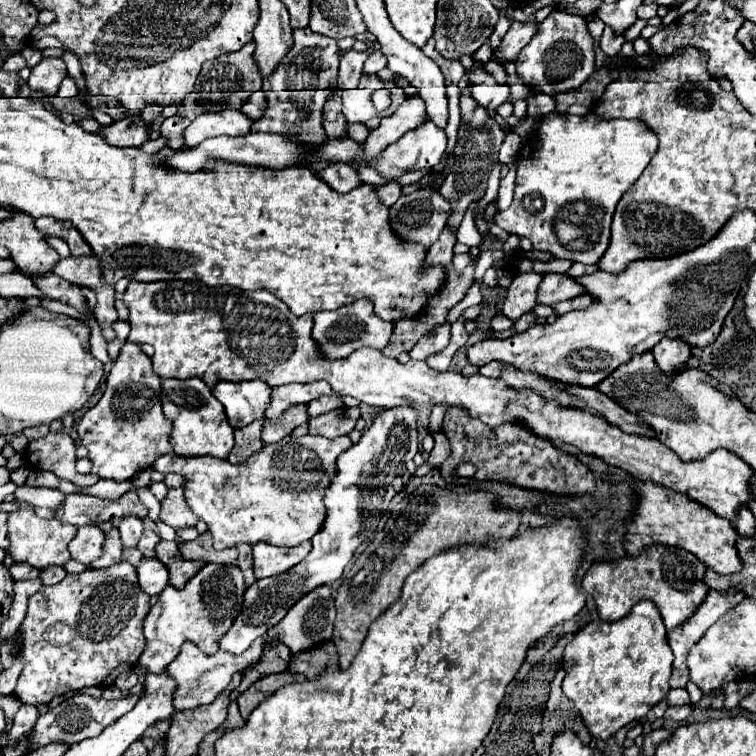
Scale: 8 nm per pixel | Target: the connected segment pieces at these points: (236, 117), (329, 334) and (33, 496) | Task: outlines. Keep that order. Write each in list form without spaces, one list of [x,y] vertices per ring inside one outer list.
[[[240,109],[204,113],[204,115],[198,115],[188,125],[188,129],[184,131],[184,143],[188,147],[194,147],[194,145],[200,145],[208,137],[218,137],[218,135],[242,137],[250,133],[250,125],[252,125],[252,119]]]
[[[358,299],[334,311],[320,311],[314,315],[314,339],[322,345],[322,349],[326,349],[328,357],[348,357],[354,349],[360,347],[384,349],[390,339],[392,327],[394,323],[380,319],[374,311],[374,305],[364,299]]]
[[[20,485],[14,495],[16,495],[18,501],[26,501],[30,505],[48,507],[48,509],[58,507],[62,503],[62,499],[64,499],[64,493],[60,493],[56,489],[48,489],[48,487],[28,487],[28,485]]]

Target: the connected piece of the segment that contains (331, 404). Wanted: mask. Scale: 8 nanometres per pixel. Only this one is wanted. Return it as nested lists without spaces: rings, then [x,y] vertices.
[[[324,395],[324,397],[320,397],[320,399],[314,399],[314,401],[310,401],[310,415],[314,417],[314,415],[320,415],[320,413],[326,413],[326,411],[334,411],[334,409],[344,409],[344,403],[342,403],[342,399],[338,397],[338,395]]]

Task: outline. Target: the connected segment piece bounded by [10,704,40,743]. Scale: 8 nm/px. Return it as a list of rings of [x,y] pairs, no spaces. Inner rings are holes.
[[[22,704],[14,717],[14,725],[10,729],[10,741],[18,741],[18,737],[26,735],[38,721],[40,711],[33,705]]]

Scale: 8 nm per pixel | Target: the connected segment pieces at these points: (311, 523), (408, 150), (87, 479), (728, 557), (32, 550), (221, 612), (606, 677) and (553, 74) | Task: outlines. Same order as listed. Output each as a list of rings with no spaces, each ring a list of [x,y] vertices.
[[[304,435],[298,439],[284,437],[278,445],[264,445],[258,453],[248,457],[240,465],[232,465],[228,461],[216,457],[182,457],[176,453],[168,453],[160,457],[154,469],[162,475],[178,473],[186,479],[186,501],[190,509],[208,525],[214,537],[214,549],[228,549],[240,543],[268,543],[276,547],[294,547],[304,541],[310,541],[324,525],[326,507],[324,507],[324,493],[330,487],[332,479],[336,477],[336,459],[342,451],[352,445],[350,437],[326,439],[326,437],[312,437]]]
[[[432,121],[422,123],[418,129],[404,133],[396,143],[386,147],[386,153],[372,163],[384,177],[400,177],[408,171],[432,169],[446,153],[446,131]]]
[[[66,431],[60,433],[48,433],[42,439],[30,441],[32,445],[28,447],[28,461],[32,467],[36,469],[44,469],[44,471],[52,471],[56,477],[64,479],[64,481],[72,481],[78,483],[78,487],[88,487],[94,485],[98,481],[98,477],[94,477],[94,473],[86,473],[80,475],[74,469],[74,441],[68,437]]]
[[[638,481],[638,487],[642,489],[642,501],[636,505],[636,517],[628,527],[624,543],[628,555],[638,557],[650,543],[662,543],[694,553],[706,567],[712,567],[720,575],[738,573],[742,569],[742,559],[736,549],[738,533],[730,521],[718,517],[712,509],[690,499],[688,495],[674,493],[672,489],[650,485],[650,481]]]
[[[12,511],[8,513],[8,537],[10,537],[10,555],[16,563],[28,563],[36,569],[48,565],[64,565],[70,559],[68,543],[74,539],[76,529],[66,523],[46,521],[36,517],[34,511]]]
[[[208,563],[196,577],[192,577],[182,589],[168,585],[156,605],[144,617],[144,637],[146,647],[138,659],[142,667],[140,683],[144,683],[148,673],[162,673],[168,663],[176,659],[182,643],[192,641],[206,655],[218,651],[220,637],[232,627],[234,619],[242,611],[244,601],[244,577],[236,565]]]
[[[640,601],[624,619],[614,623],[592,621],[574,635],[564,651],[566,677],[562,681],[562,689],[580,711],[588,731],[598,739],[610,739],[630,721],[640,721],[650,711],[650,707],[658,705],[666,697],[670,691],[668,679],[672,671],[672,659],[672,649],[668,645],[658,607],[652,601]]]
[[[554,9],[540,25],[532,41],[516,57],[516,73],[522,83],[542,89],[548,95],[576,89],[594,73],[594,39],[588,33],[586,19]]]

